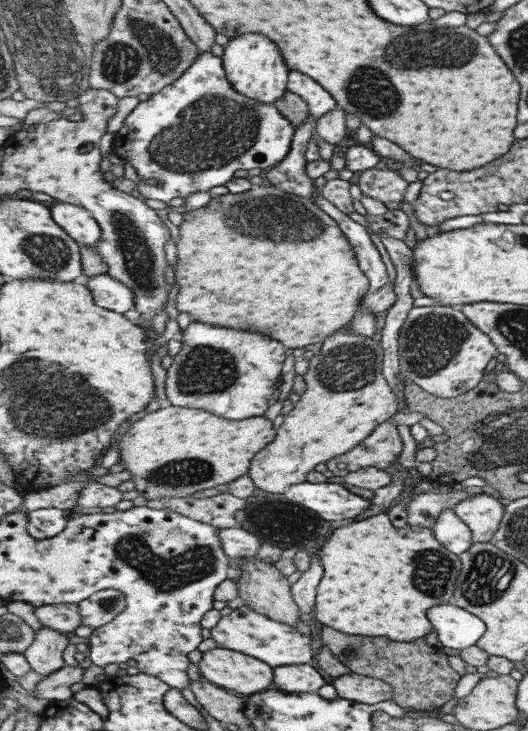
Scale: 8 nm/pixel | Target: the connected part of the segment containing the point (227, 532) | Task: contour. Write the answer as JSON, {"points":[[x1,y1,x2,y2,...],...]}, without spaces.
{"points":[[241,526,219,529,224,551,232,558,256,557,263,541]]}

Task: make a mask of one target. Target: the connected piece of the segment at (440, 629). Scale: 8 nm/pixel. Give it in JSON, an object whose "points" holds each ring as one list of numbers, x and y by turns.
{"points":[[453,604,433,608,433,626,444,646,459,651,477,645,487,632,484,619]]}

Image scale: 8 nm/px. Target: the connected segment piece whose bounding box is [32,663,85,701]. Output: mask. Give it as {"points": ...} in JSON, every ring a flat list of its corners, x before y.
{"points":[[85,663,78,666,65,665,56,673,43,677,35,687,33,698,45,698,49,701,59,701,63,698,69,699,71,693,69,686,83,680]]}

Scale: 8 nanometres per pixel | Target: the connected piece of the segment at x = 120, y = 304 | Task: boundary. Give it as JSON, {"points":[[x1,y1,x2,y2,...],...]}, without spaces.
{"points":[[109,274,83,279,93,293,95,303,106,310,125,314,136,309,137,294]]}

